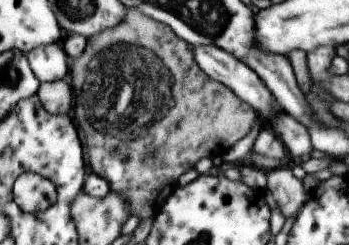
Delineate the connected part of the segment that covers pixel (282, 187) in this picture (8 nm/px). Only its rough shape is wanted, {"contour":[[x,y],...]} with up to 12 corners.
{"contour":[[286,165],[264,172],[266,190],[286,218],[305,202],[309,185]]}

